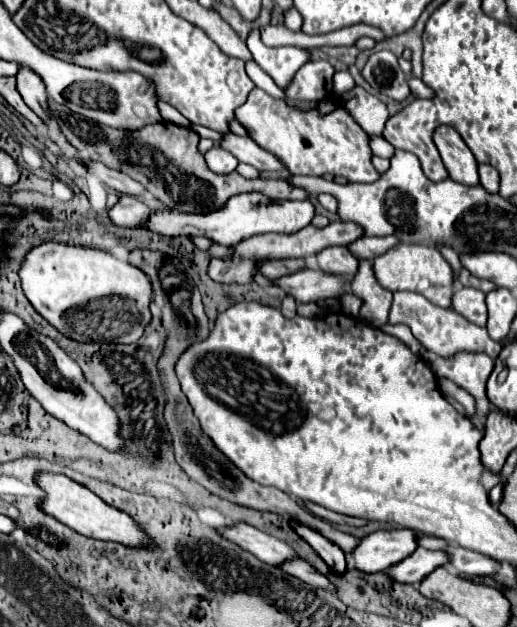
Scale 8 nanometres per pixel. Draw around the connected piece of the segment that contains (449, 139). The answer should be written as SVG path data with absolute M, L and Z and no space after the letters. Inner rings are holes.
M448 125L438 127L434 133L434 143L440 151L440 157L444 161L444 167L448 169L450 179L464 185L478 183L478 171L476 171L478 163L456 129Z

